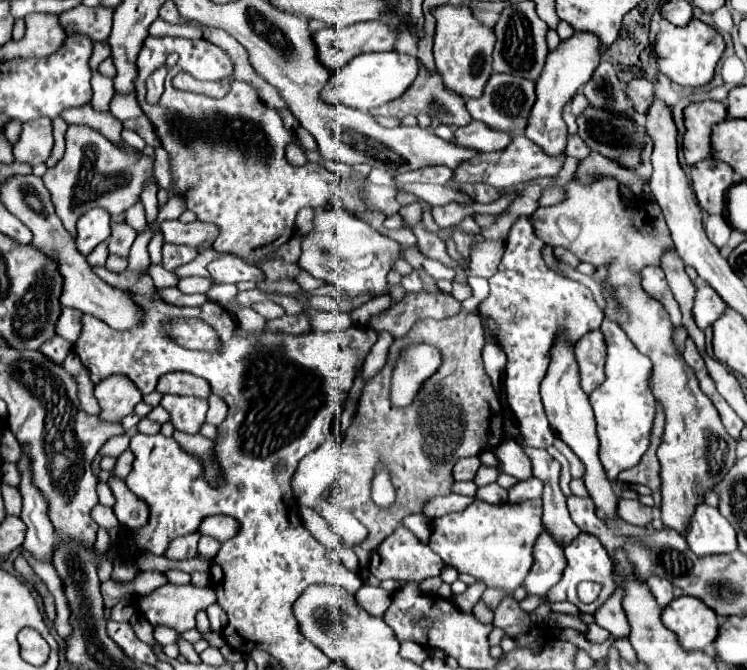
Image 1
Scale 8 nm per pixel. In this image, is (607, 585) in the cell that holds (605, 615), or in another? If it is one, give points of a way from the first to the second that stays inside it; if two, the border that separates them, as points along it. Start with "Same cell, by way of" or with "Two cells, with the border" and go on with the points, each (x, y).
Two cells, with the border (594, 615), (596, 610), (608, 598), (612, 597), (615, 590), (615, 584), (611, 577), (613, 567)

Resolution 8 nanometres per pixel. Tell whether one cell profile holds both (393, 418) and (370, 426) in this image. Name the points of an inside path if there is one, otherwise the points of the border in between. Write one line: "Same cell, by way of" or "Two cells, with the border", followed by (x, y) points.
Same cell, by way of (386, 430)

